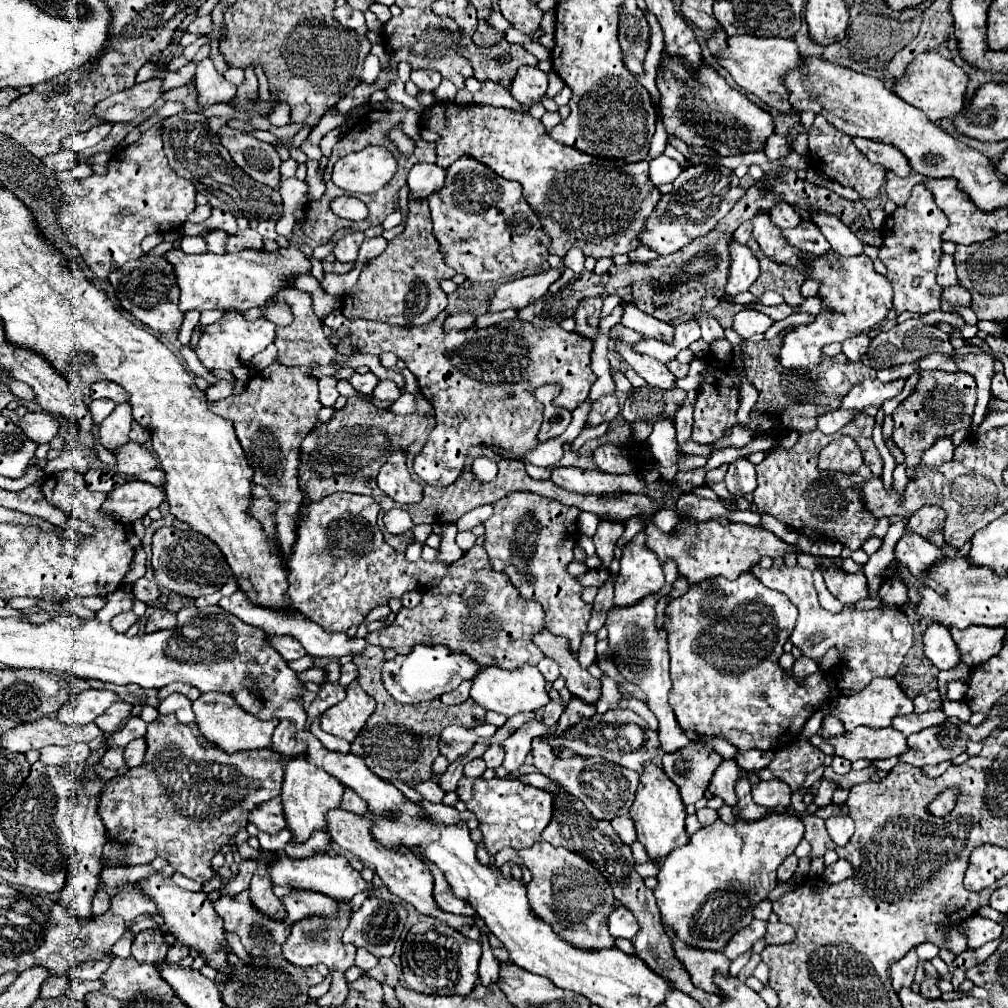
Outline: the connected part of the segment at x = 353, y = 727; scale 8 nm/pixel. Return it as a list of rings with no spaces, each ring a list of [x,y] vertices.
[[[354,680],[346,688],[346,698],[340,704],[328,708],[320,716],[320,728],[328,734],[334,734],[338,738],[352,742],[356,738],[356,734],[360,732],[360,728],[370,718],[374,708],[376,708],[374,698],[370,694],[366,694],[360,688],[360,684]]]

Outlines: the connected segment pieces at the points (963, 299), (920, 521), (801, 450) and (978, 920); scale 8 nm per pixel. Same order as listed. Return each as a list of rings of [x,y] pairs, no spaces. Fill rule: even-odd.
[[[956,284],[956,286],[950,286],[950,288],[944,288],[942,292],[942,310],[944,312],[950,312],[952,306],[968,306],[968,290],[964,290],[964,286]]]
[[[924,506],[906,524],[906,534],[920,534],[928,542],[936,546],[944,546],[942,538],[942,528],[944,528],[944,512],[936,506]]]
[[[858,414],[848,426],[844,426],[834,436],[826,436],[820,430],[812,434],[802,434],[798,444],[792,450],[774,448],[768,456],[756,466],[756,480],[758,488],[754,490],[754,504],[758,510],[778,518],[780,522],[788,524],[800,534],[806,534],[810,540],[832,540],[848,546],[850,550],[858,550],[870,536],[872,528],[876,526],[876,518],[868,514],[860,506],[860,498],[856,498],[856,490],[868,478],[882,476],[882,458],[872,442],[872,428],[874,418],[866,414]],[[842,434],[852,436],[852,440],[862,448],[864,464],[856,474],[838,474],[838,472],[822,472],[816,466],[818,450],[828,446],[832,440],[838,440]]]
[[[972,916],[972,918],[964,920],[958,926],[958,930],[960,930],[962,936],[966,936],[968,950],[976,950],[982,944],[1002,936],[1002,926],[998,922],[994,922],[994,920],[982,918],[982,916]]]

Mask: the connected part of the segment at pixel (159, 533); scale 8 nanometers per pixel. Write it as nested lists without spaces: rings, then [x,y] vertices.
[[[174,526],[158,528],[152,536],[152,570],[160,586],[166,586],[188,598],[214,594],[228,580],[234,578],[230,566],[226,564],[224,554],[212,540],[198,532],[176,530]]]

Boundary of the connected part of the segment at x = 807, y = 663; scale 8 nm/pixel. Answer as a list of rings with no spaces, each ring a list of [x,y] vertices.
[[[798,658],[796,662],[794,662],[794,666],[792,666],[792,674],[796,676],[796,682],[800,682],[800,684],[804,684],[804,680],[812,674],[812,672],[816,672],[818,670],[818,666],[816,666],[816,662],[812,662],[810,658]]]

